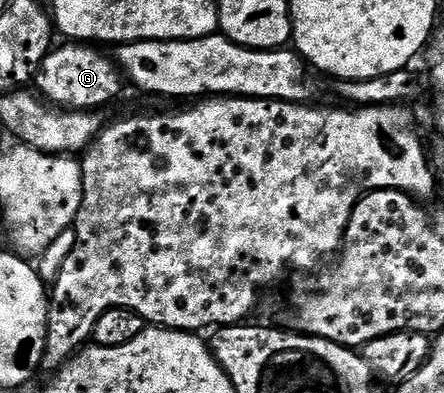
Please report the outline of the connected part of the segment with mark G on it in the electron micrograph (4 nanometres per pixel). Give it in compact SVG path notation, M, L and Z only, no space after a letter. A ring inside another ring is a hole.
M92 43L60 44L48 52L46 59L38 67L34 85L37 85L35 88L39 96L62 109L103 110L103 105L110 104L120 93L122 73L117 62L100 50L103 48Z

